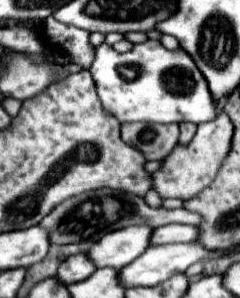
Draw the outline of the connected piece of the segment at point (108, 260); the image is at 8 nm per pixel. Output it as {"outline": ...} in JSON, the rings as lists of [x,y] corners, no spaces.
{"outline":[[[127,226],[107,232],[99,242],[95,242],[95,246],[91,246],[89,256],[93,258],[97,268],[109,266],[121,270],[151,246],[151,234],[151,226]]]}

